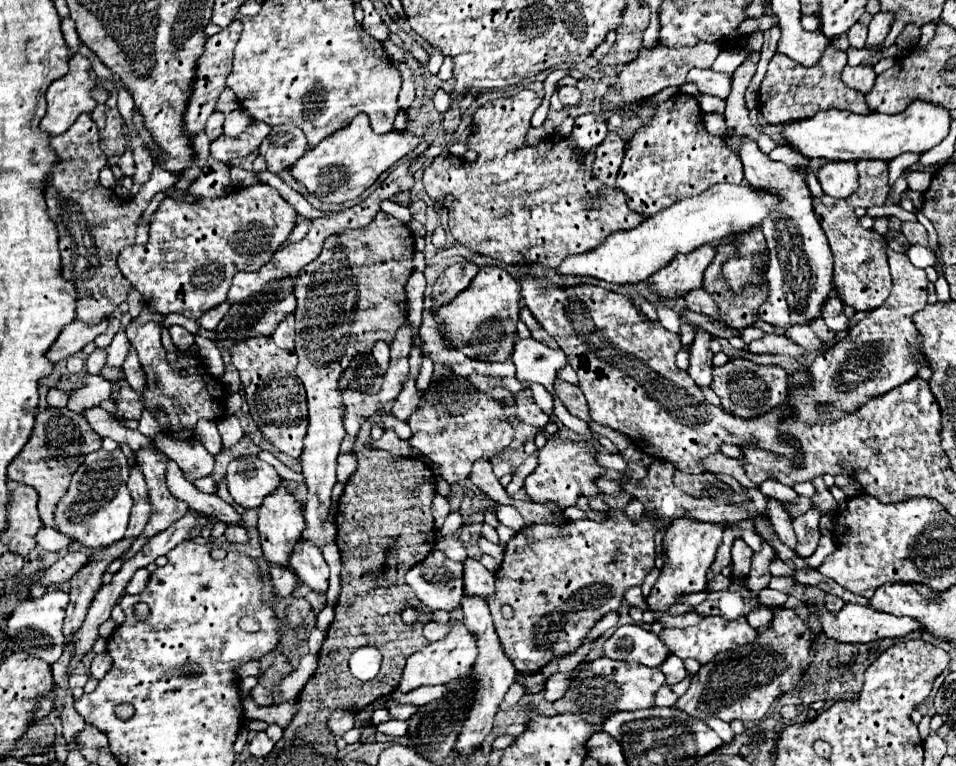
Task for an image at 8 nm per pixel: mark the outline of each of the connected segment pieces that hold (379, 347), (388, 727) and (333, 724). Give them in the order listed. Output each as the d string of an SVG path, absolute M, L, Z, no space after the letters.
M378 341L373 348L372 356L383 372L386 372L389 366L390 349L389 346L383 342Z
M387 720L387 722L381 722L375 726L379 732L383 734L389 734L389 736L403 736L407 734L407 724L405 722L399 722L399 720Z
M333 712L327 720L327 728L339 738L343 736L347 730L351 730L355 726L355 714L353 712Z

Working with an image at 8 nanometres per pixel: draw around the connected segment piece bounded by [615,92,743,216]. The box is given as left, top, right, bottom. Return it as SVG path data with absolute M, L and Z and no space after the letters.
M677 92L669 102L657 106L653 118L649 118L649 122L633 134L615 180L615 186L625 192L631 210L653 216L687 196L701 194L701 190L707 190L713 182L743 182L743 166L739 164L739 156L727 146L723 138L711 136L705 130L701 118L701 106L697 98Z

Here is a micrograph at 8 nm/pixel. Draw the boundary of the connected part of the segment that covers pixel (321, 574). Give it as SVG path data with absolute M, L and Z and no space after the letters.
M297 542L295 552L291 554L289 566L299 576L299 582L307 584L313 592L317 592L317 594L327 592L329 568L327 568L327 562L323 560L319 548L313 548L311 544Z

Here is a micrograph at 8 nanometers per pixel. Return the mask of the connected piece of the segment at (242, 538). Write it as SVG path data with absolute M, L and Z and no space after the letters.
M227 526L227 530L225 530L225 538L227 538L231 544L247 542L247 534L245 534L245 528L241 528L241 526Z

